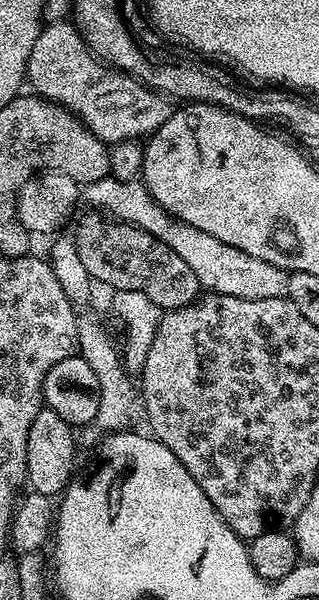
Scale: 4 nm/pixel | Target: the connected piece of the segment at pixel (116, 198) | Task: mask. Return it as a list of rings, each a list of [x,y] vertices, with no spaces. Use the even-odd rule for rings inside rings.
[[[111,176],[85,185],[82,190],[83,201],[97,206],[97,211],[111,216],[113,219],[127,222],[130,226],[137,226],[150,236],[162,240],[198,276],[201,287],[213,294],[225,294],[226,296],[238,296],[242,300],[270,300],[271,298],[283,298],[288,293],[288,274],[278,269],[274,264],[266,260],[258,260],[230,244],[222,244],[210,232],[202,232],[202,228],[194,228],[190,224],[172,217],[158,205],[150,196],[143,181],[122,182]]]

